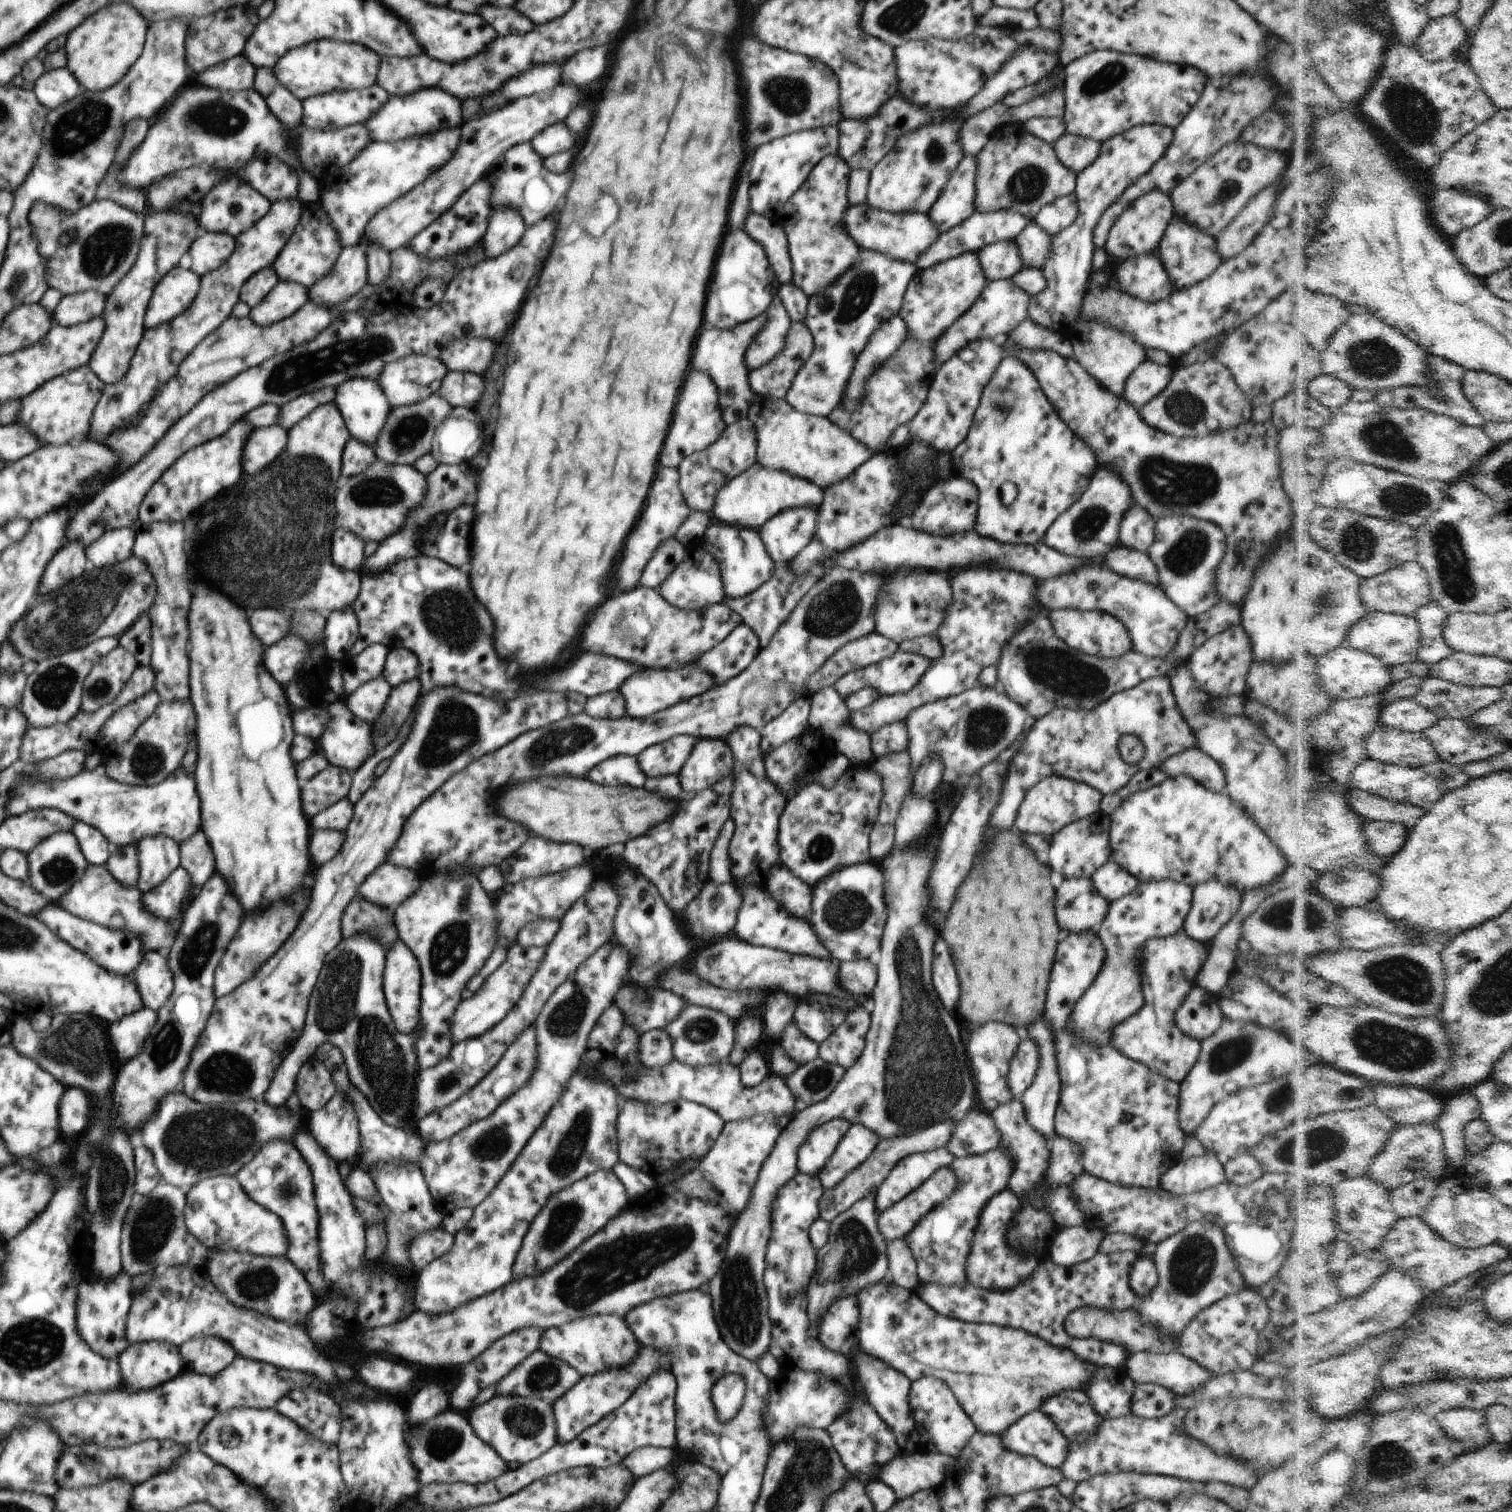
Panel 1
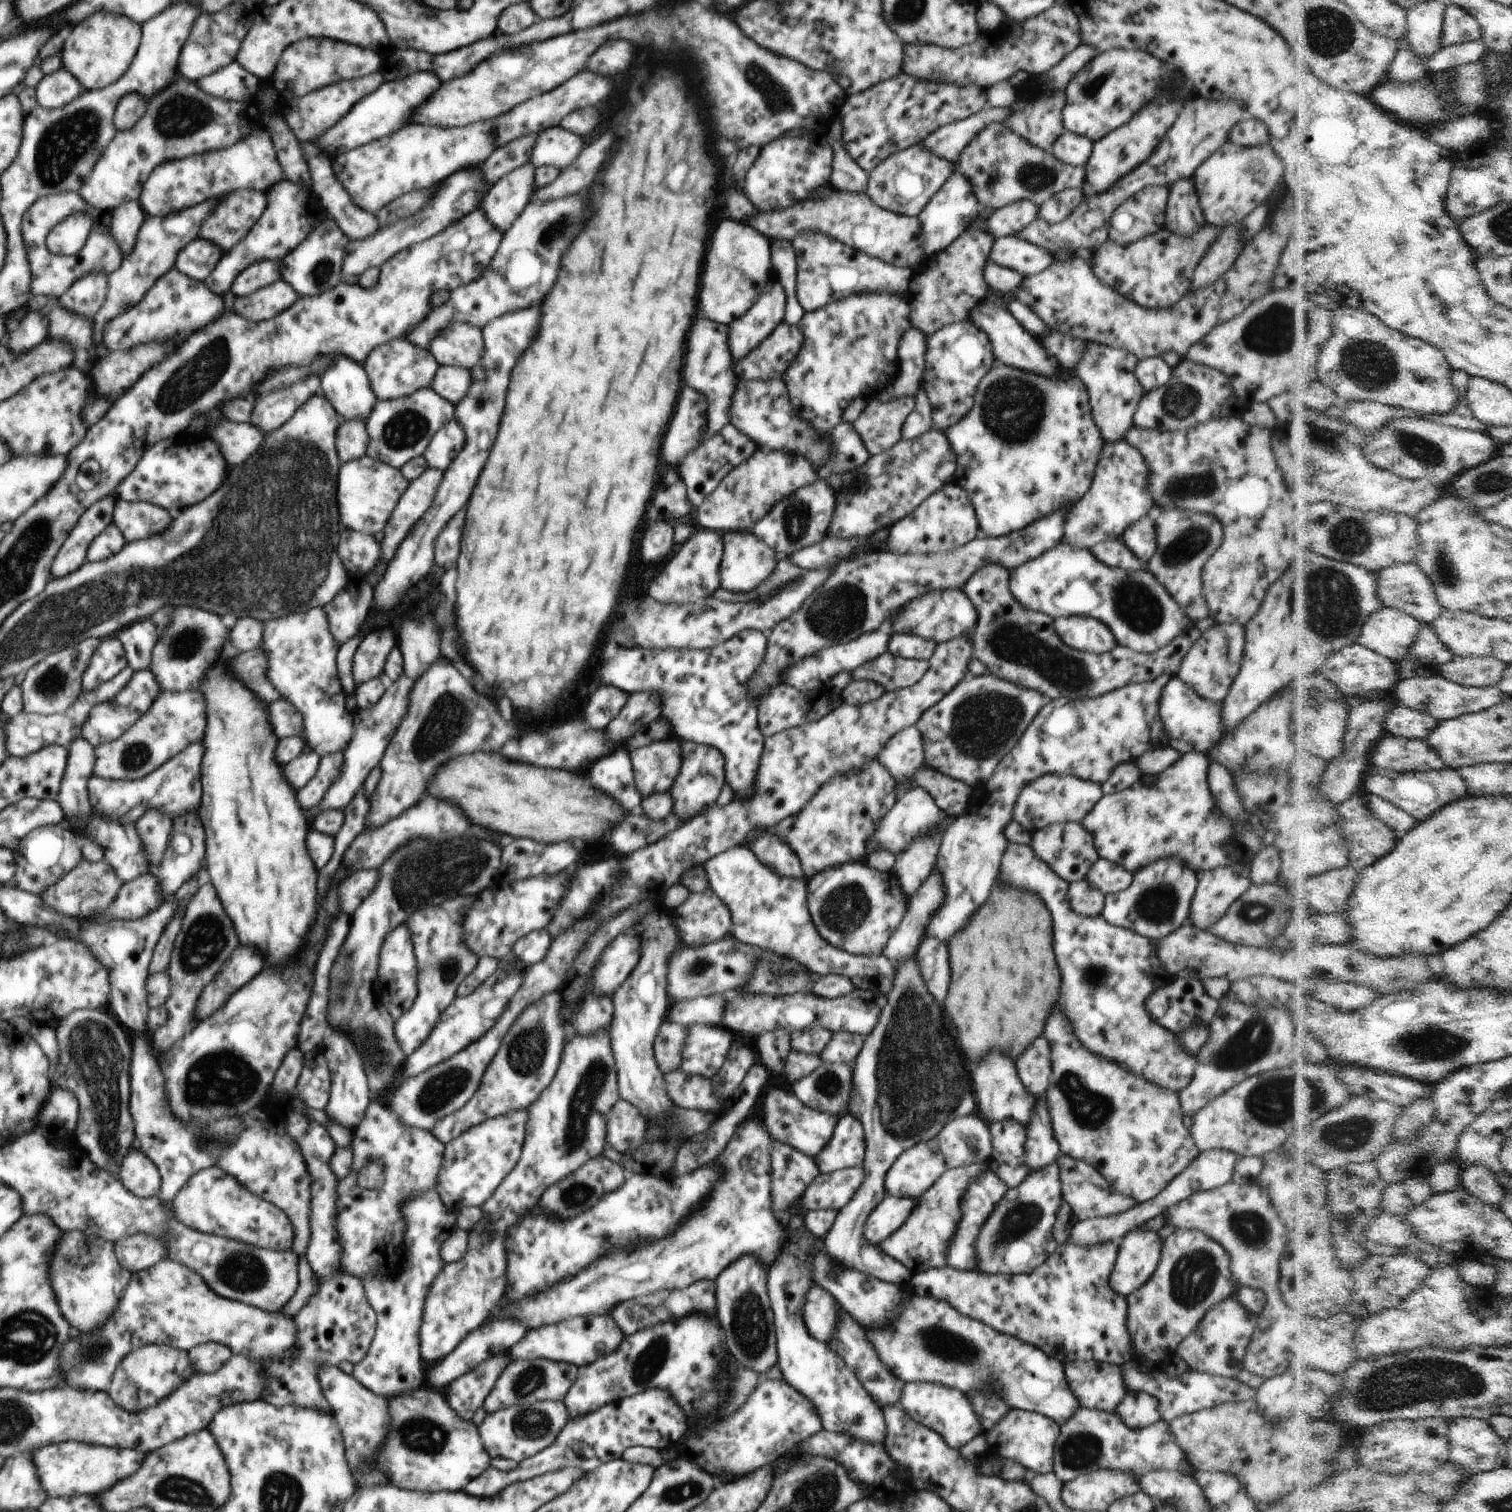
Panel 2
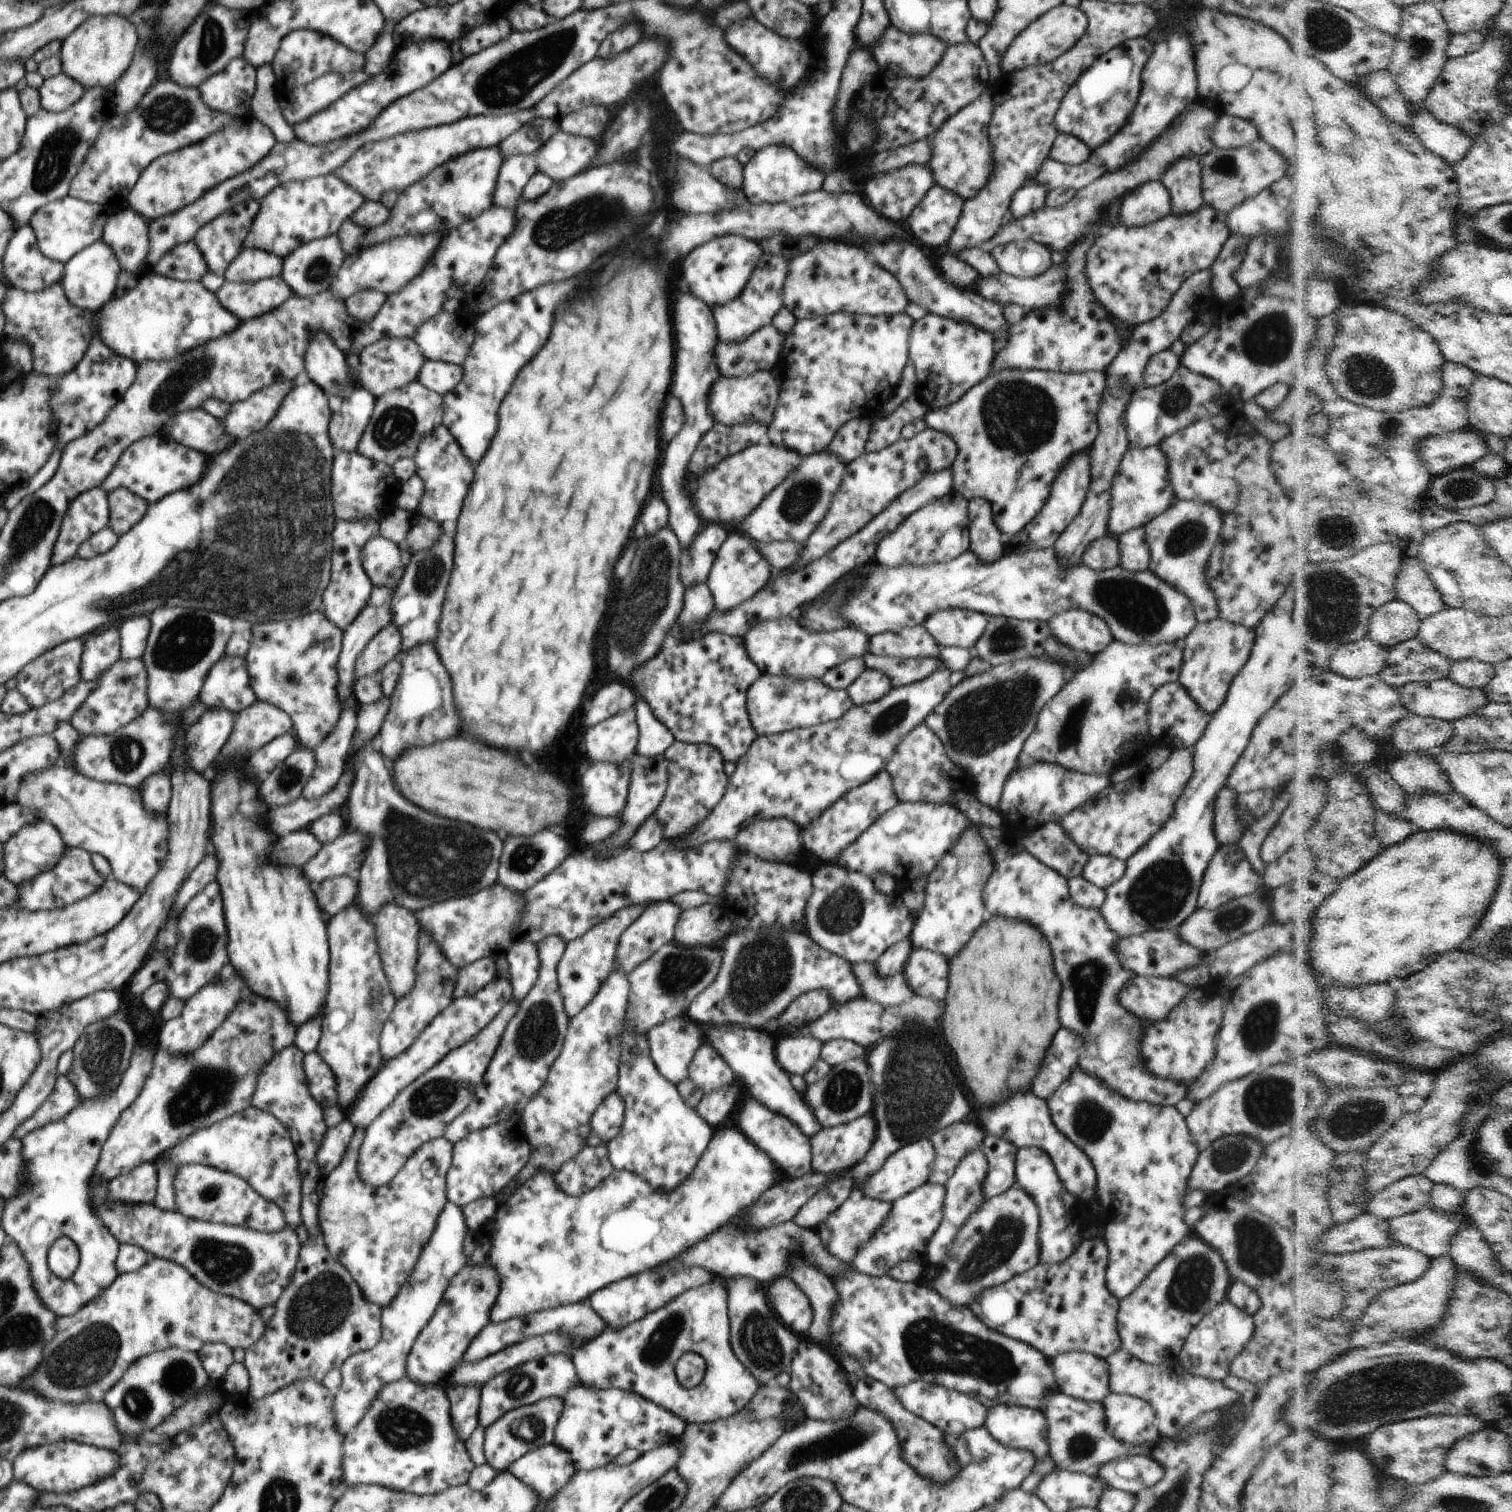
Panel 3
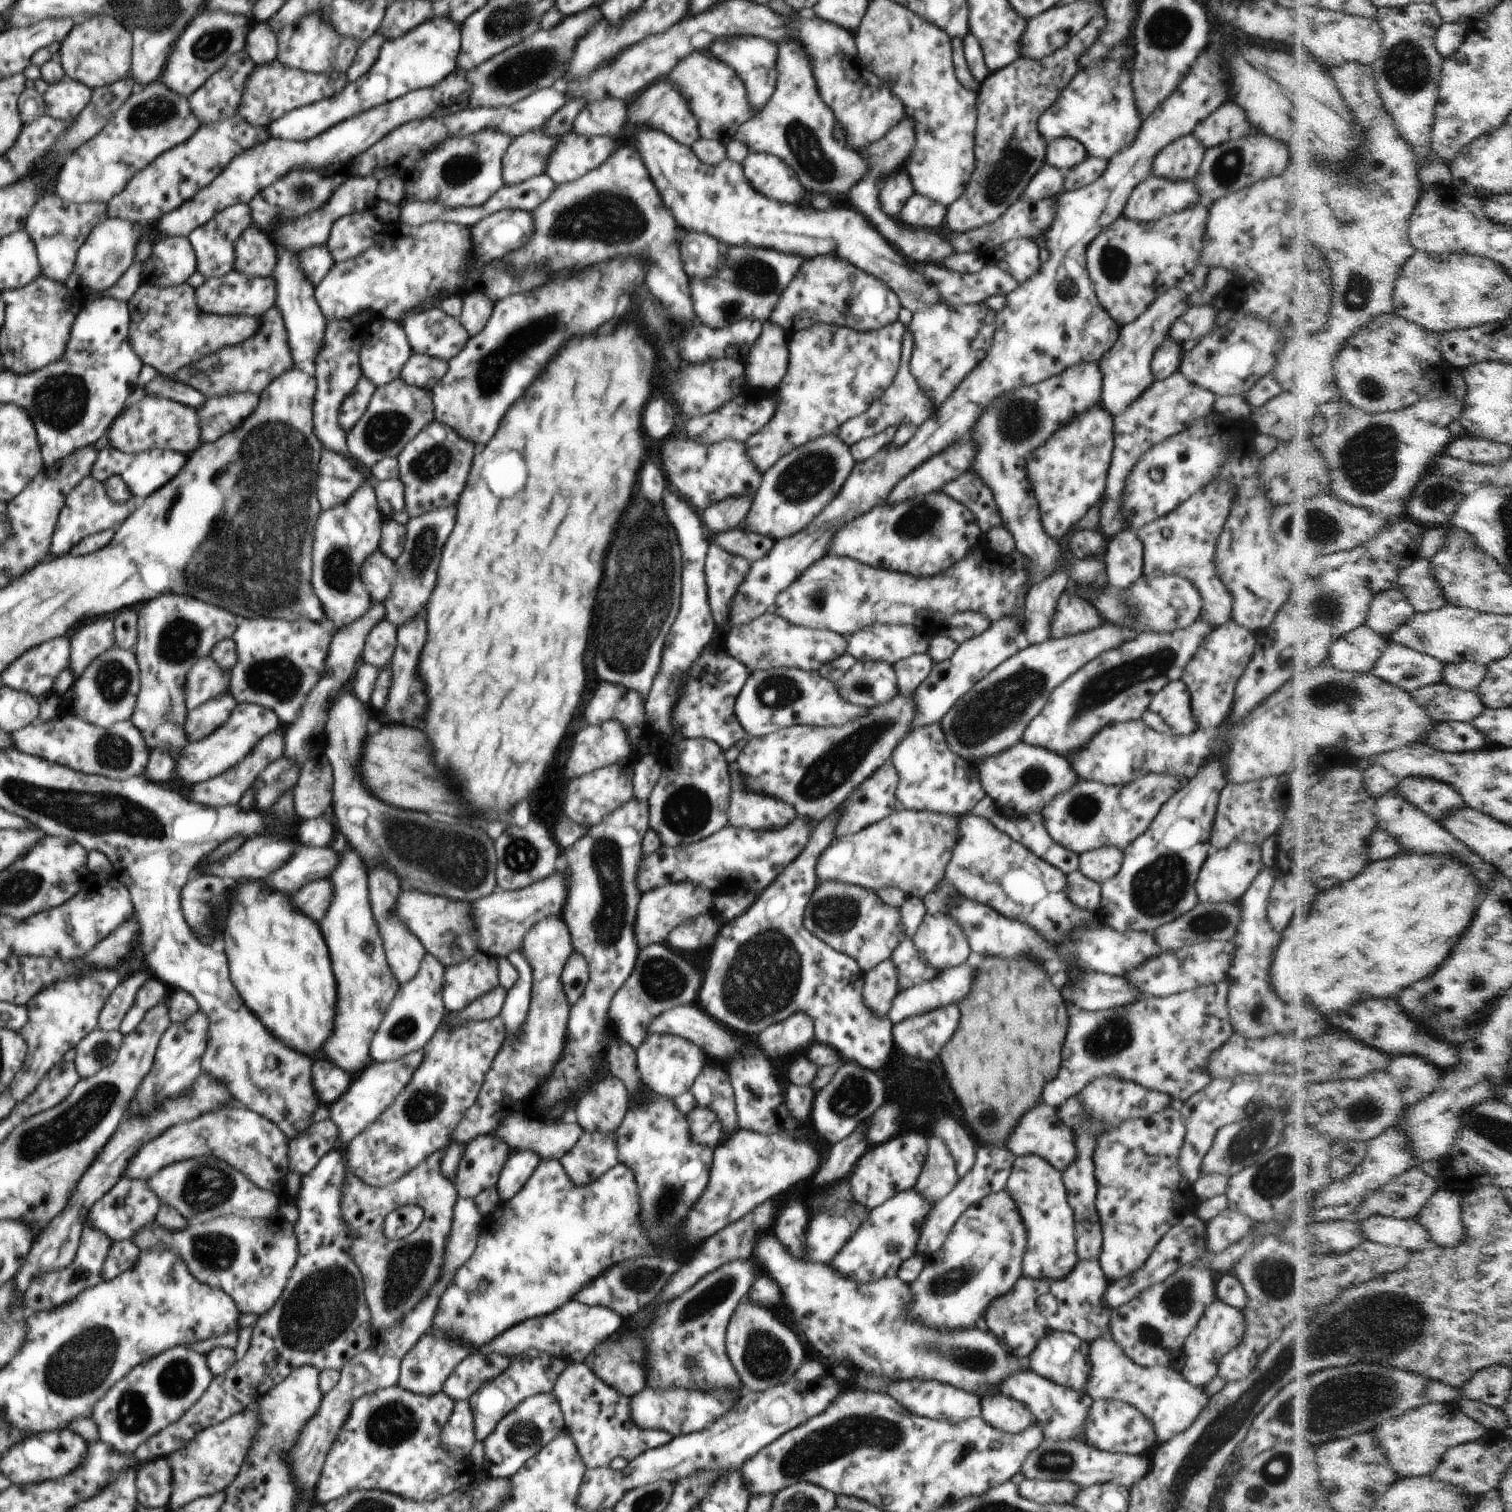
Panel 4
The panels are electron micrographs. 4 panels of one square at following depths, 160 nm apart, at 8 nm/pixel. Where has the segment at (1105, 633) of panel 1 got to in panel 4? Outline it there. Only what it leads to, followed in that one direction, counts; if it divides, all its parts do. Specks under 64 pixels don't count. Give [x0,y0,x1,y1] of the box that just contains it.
[1049,590,1100,639]

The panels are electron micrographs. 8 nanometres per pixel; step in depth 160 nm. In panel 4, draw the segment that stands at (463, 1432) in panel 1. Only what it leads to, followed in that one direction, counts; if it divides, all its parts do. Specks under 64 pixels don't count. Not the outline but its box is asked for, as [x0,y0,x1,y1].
[315,1384,477,1506]

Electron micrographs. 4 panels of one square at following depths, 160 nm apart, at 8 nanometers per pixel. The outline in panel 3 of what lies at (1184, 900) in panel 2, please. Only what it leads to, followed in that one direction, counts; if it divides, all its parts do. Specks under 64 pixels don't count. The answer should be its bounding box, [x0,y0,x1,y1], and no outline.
[1099,542,1406,937]

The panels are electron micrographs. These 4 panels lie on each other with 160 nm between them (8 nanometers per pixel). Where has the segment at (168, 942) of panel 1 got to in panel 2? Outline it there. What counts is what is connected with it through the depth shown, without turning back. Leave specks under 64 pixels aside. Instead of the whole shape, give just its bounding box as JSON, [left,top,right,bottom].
[40,858,125,919]

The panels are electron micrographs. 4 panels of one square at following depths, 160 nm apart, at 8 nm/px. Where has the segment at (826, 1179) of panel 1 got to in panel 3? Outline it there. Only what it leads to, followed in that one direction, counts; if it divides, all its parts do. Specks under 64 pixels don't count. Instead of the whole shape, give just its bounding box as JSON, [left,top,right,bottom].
[810,1114,878,1173]

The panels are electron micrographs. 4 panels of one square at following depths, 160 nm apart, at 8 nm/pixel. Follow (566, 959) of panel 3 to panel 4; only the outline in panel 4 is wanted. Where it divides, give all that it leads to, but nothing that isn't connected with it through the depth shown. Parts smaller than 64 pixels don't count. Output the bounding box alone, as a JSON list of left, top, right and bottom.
[561,951,589,1006]

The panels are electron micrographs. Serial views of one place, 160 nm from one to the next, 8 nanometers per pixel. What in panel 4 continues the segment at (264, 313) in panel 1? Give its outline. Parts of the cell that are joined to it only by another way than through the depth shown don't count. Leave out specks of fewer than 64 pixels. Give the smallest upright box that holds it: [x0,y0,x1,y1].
[195,270,276,318]

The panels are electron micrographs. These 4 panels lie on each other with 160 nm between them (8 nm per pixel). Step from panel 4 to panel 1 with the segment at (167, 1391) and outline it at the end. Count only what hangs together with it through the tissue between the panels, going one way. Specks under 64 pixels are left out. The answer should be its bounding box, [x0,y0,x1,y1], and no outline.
[118,1341,185,1394]

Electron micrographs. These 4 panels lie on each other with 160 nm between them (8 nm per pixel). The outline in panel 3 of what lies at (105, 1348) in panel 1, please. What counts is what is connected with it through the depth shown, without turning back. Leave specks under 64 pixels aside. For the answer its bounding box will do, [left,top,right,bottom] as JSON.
[1,1031,158,1316]

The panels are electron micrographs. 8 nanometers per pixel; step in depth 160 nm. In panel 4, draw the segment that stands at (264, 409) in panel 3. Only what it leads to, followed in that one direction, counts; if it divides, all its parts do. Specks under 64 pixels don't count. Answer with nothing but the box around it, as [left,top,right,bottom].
[197,393,259,442]

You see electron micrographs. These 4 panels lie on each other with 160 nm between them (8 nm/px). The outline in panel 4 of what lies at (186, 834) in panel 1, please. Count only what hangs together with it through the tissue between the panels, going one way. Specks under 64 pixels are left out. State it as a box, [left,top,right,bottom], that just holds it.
[185,693,236,742]

